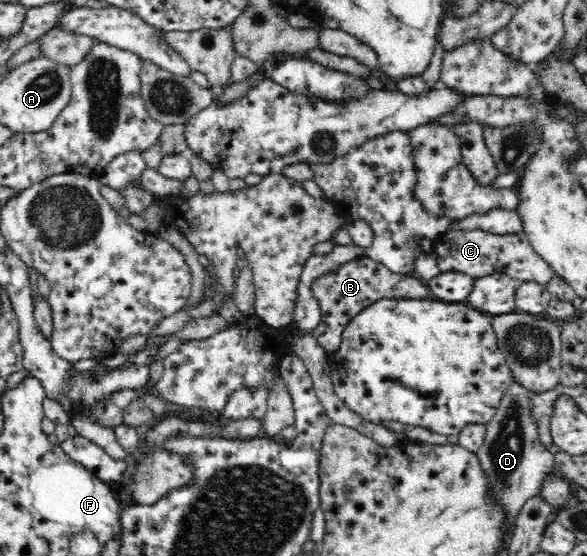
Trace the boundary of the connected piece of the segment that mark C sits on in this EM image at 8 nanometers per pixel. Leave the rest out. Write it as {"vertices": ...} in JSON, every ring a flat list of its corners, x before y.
{"vertices":[[480,230,449,231,433,241,433,255,442,272,460,272,473,278,505,273,520,282,547,284,556,273,530,245,527,235,492,235]]}

